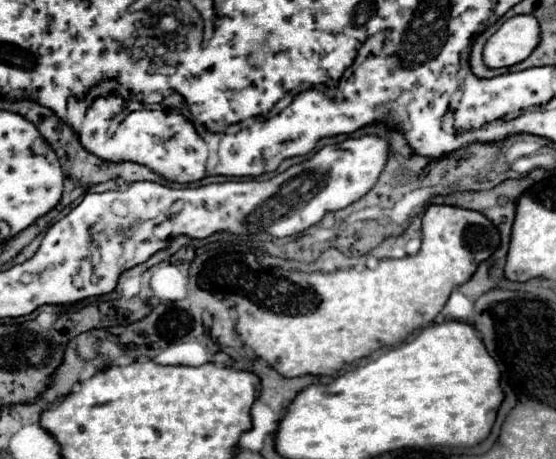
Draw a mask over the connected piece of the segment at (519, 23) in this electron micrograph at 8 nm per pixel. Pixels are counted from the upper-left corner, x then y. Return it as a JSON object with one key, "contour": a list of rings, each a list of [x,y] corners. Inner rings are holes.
{"contour":[[[513,16],[487,40],[483,62],[487,68],[509,68],[523,62],[539,44],[539,24],[533,16]]]}

